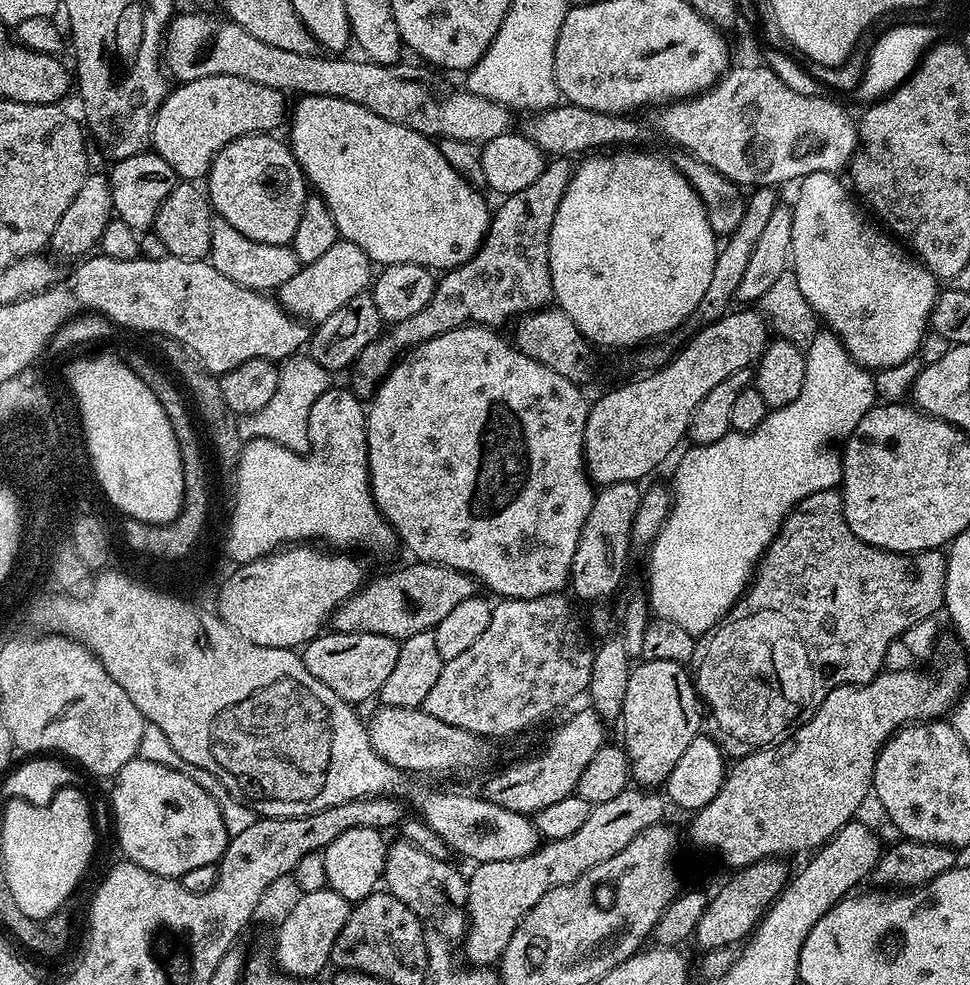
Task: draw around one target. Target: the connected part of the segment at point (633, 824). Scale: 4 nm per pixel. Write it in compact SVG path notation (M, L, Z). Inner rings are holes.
M640 786L625 788L618 798L610 802L594 804L590 818L586 818L579 830L566 838L541 843L524 858L510 858L502 862L476 864L468 882L468 931L462 941L462 956L472 966L492 966L506 950L506 942L524 920L524 916L551 888L574 882L586 870L614 858L642 830L661 823L665 819L666 800L659 791L645 790ZM465 956L465 958L464 958Z

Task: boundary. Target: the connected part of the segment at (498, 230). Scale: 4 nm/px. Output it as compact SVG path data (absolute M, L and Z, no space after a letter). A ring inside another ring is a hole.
M549 159L538 176L538 182L530 182L526 190L503 197L499 201L500 209L491 213L488 232L479 250L464 264L447 269L439 277L430 302L426 302L418 314L381 331L376 340L362 350L350 369L351 391L361 398L371 397L376 385L388 375L401 353L409 348L417 348L438 334L446 334L446 330L464 328L467 324L500 330L507 320L512 322L539 308L549 307L554 297L548 235L554 226L554 214L558 214L558 202L562 202L566 194L573 171L571 159Z

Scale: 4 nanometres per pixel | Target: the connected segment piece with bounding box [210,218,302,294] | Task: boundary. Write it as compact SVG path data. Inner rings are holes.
M216 218L212 222L210 234L210 262L218 270L218 274L226 274L230 282L238 282L243 288L252 288L256 292L265 294L278 290L302 267L296 252L286 244L259 244L246 234L238 234L234 226L230 226L222 219Z

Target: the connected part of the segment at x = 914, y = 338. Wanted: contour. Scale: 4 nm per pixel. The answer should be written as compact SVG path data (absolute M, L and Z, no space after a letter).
M819 172L799 181L796 204L791 205L790 264L797 276L802 297L806 298L823 323L843 342L844 349L851 354L852 359L869 370L897 368L919 353L924 333L930 328L938 278L919 259L909 255L887 231L879 232L860 213L861 205L846 184L844 189L840 179L839 175L831 172Z

